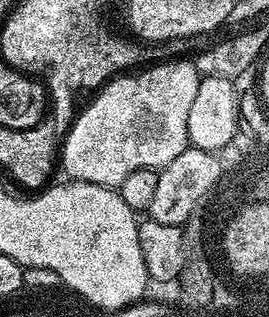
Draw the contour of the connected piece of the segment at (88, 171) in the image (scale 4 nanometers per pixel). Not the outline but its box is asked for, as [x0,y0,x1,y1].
[61,59,201,189]

